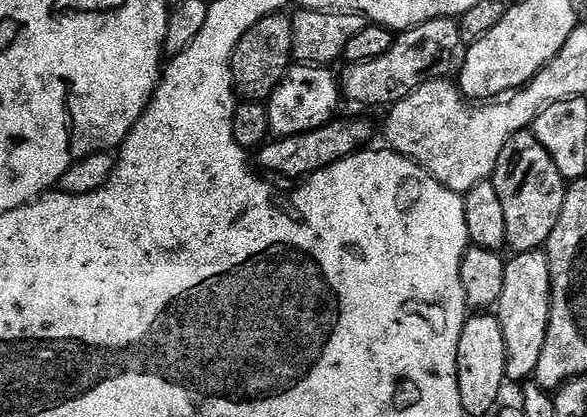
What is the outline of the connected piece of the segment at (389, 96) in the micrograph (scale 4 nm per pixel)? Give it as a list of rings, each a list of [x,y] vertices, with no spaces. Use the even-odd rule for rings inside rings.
[[[458,19],[425,22],[408,32],[398,33],[393,46],[389,46],[389,50],[381,54],[381,58],[344,67],[344,72],[341,72],[342,95],[367,108],[375,108],[378,104],[393,105],[401,98],[413,94],[413,90],[417,90],[425,82],[450,77],[456,67],[459,50],[461,52]]]

